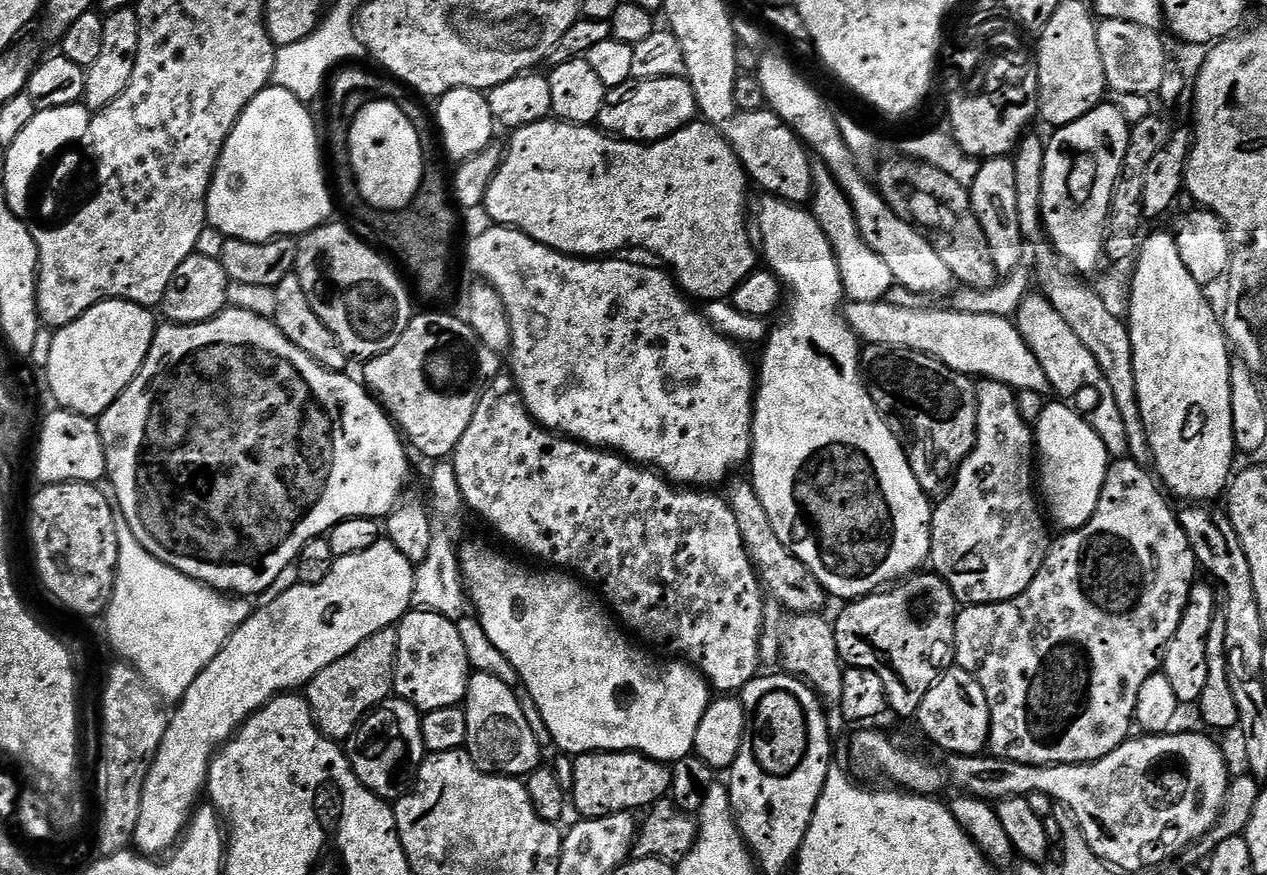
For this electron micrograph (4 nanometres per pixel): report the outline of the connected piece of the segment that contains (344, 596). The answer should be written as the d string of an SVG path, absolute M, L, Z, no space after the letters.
M382 538L370 546L370 550L362 550L362 554L339 557L322 582L298 583L286 590L286 594L278 594L274 602L260 604L248 620L234 630L210 666L206 666L206 670L194 678L194 686L190 686L183 700L179 701L177 708L180 709L171 713L162 746L158 746L158 754L150 766L146 786L142 790L142 814L138 814L135 847L144 854L164 854L175 849L194 815L198 804L196 799L205 791L212 757L265 704L281 694L303 689L317 674L326 670L326 666L350 654L350 650L354 650L366 638L378 634L378 630L383 628L399 625L412 608L415 577L414 565L402 558L402 554L398 554L387 538Z

